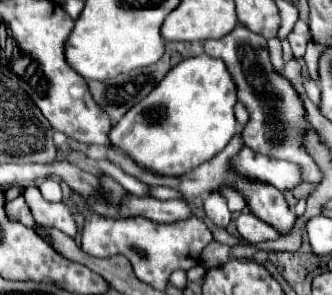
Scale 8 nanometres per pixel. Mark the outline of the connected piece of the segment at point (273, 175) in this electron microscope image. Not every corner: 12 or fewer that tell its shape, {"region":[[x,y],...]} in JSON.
{"region":[[247,147],[233,167],[249,179],[279,191],[301,183],[299,169]]}

